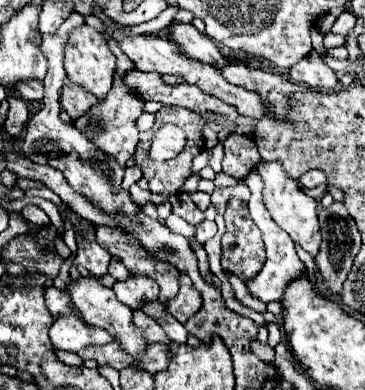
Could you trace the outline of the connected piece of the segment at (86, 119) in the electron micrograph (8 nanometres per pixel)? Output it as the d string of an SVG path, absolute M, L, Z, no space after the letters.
M107 38L109 48L113 50L113 54L117 56L117 70L115 70L115 80L113 80L113 88L109 90L107 98L103 102L99 102L99 106L95 106L95 110L91 110L91 114L85 114L81 120L77 120L75 124L87 134L87 138L91 142L97 144L97 148L105 154L111 154L115 158L119 158L119 162L127 162L133 154L135 154L135 146L139 142L139 130L137 130L137 118L143 114L143 104L145 100L133 92L127 84L125 84L125 74L131 72L131 68L135 68L135 62L129 60L127 54L123 54L121 46L117 40Z

